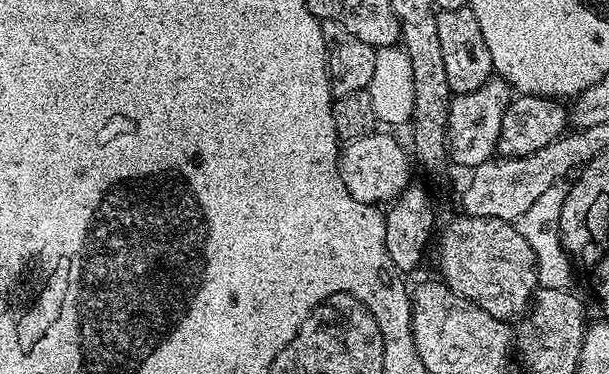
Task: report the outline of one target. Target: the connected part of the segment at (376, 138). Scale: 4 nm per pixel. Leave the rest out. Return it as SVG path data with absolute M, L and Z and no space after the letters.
M374 133L363 139L348 140L340 148L337 156L337 168L343 177L343 185L347 185L347 193L360 203L389 205L398 195L405 192L411 182L409 176L410 156L401 148L397 139L389 135Z

